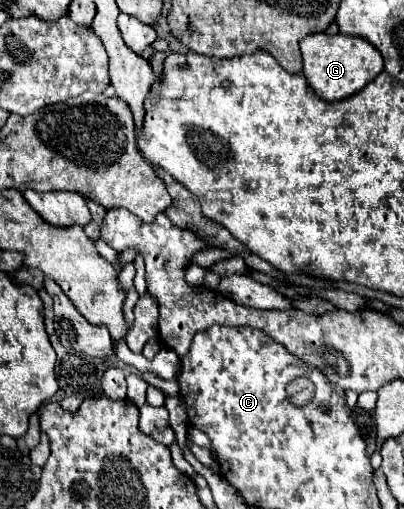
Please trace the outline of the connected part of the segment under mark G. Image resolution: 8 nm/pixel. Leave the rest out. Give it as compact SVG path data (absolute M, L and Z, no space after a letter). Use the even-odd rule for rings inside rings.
M310 34L300 42L302 50L302 62L304 62L304 78L314 88L314 92L322 100L344 100L352 96L354 92L360 92L374 76L378 76L384 70L384 60L378 54L376 48L368 40L362 38L350 38L344 34Z

